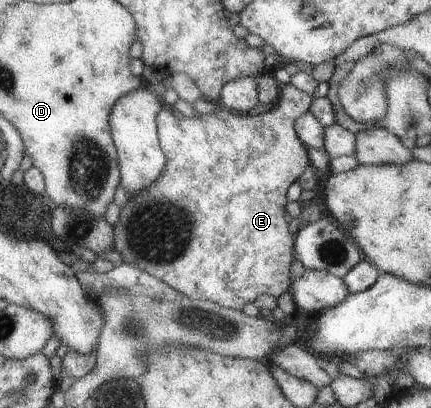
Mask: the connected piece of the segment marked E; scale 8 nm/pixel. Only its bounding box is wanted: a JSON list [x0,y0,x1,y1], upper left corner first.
[112,83,313,310]

